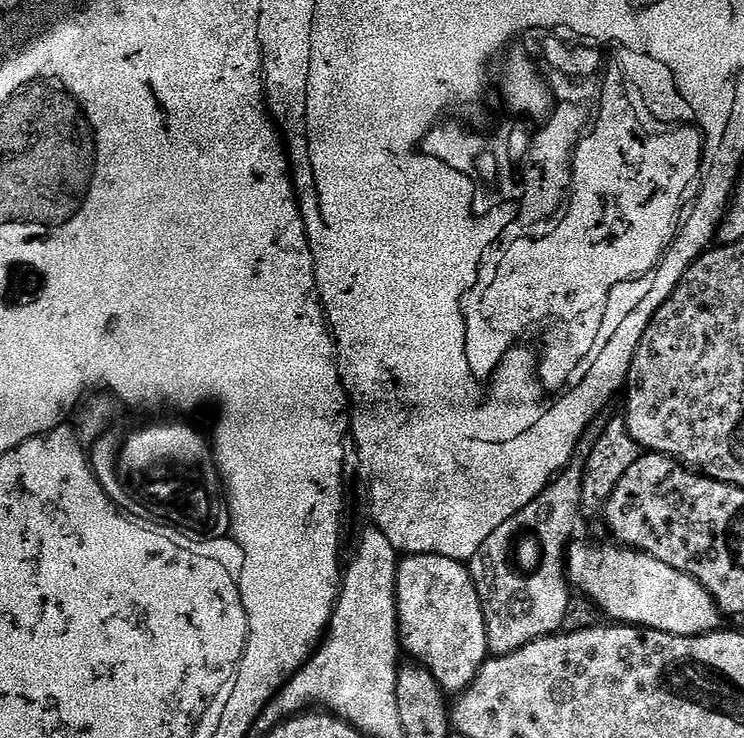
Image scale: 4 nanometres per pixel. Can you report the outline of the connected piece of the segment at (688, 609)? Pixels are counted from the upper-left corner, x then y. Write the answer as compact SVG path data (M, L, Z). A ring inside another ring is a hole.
M580 540L571 543L567 551L566 557L566 571L570 584L578 591L578 589L586 596L588 596L606 615L610 616L618 624L633 627L649 628L652 631L674 634L678 637L698 637L705 636L707 633L719 631L722 624L722 613L716 604L713 596L702 586L696 579L690 578L689 575L682 574L680 570L674 570L673 567L667 566L666 563L653 556L646 555L644 552L637 552L635 549L621 548L616 544L590 544L588 542L580 542Z

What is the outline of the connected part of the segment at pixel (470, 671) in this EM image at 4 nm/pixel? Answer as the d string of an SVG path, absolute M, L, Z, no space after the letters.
M404 556L400 560L400 569L396 571L396 609L403 651L407 655L409 652L417 665L428 668L445 693L464 692L490 656L482 602L479 601L469 569L461 561L441 556Z

